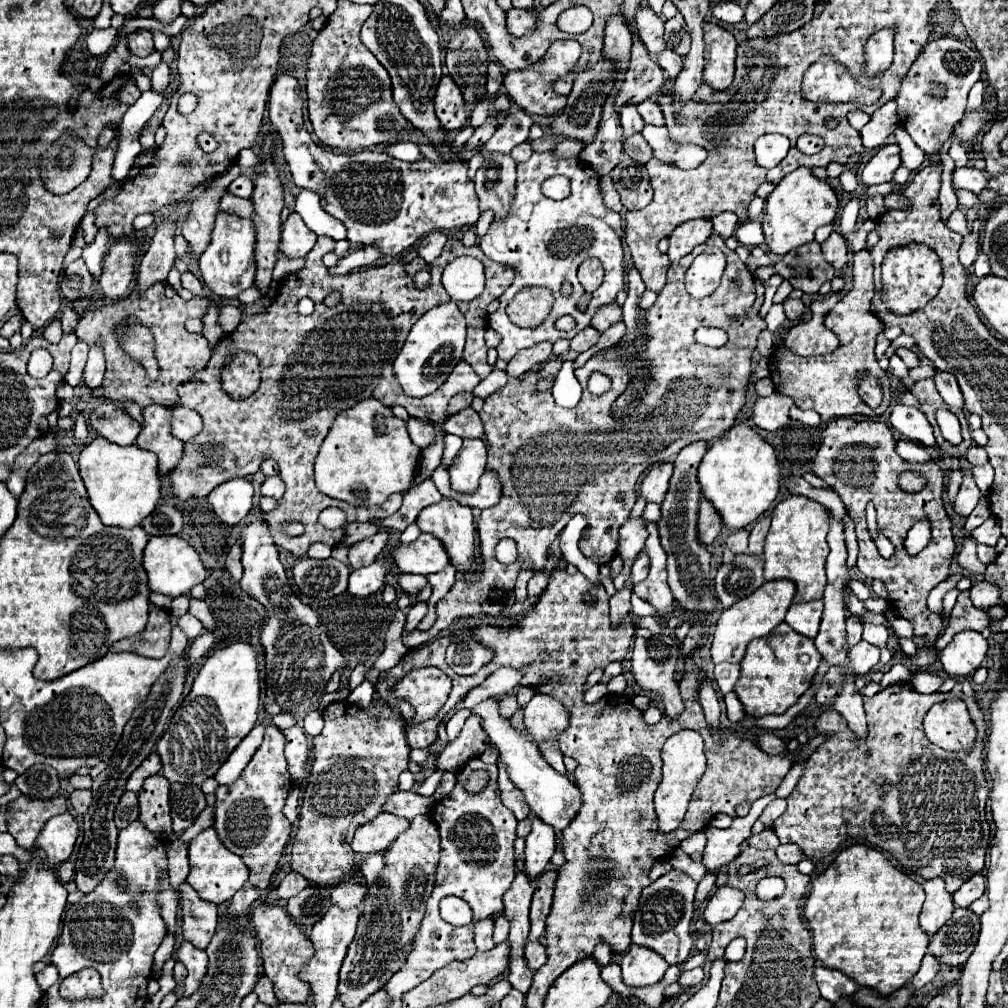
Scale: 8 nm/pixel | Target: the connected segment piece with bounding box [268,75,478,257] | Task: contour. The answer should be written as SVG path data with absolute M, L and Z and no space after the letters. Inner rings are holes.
M278 75L276 81L272 83L270 87L270 97L268 97L268 111L270 111L270 121L272 121L272 127L276 129L276 133L282 137L282 143L284 143L284 159L288 163L288 169L292 173L292 181L296 187L300 189L312 189L312 191L318 191L320 197L324 199L324 211L328 211L332 217L340 219L344 225L346 225L346 239L350 241L352 247L366 247L366 245L374 245L380 249L382 255L398 255L402 251L406 251L408 247L412 247L424 233L430 233L430 231L442 231L442 229L462 229L462 227L472 227L476 221L478 221L478 205L476 205L476 191L474 191L474 183L468 179L466 171L468 171L468 165L466 163L434 163L434 161L428 161L426 157L420 157L418 161L414 163L406 163L406 161L398 161L398 159L390 159L386 153L380 153L380 151L360 151L360 153L332 153L332 151L326 151L322 147L318 147L312 139L310 139L310 133L306 131L304 127L304 115L302 115L302 89L298 85L298 81L292 77L292 75ZM314 165L318 167L318 171L324 175L322 181L314 181Z

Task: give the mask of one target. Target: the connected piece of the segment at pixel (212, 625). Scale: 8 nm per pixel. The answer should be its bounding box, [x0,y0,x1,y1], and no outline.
[190,599,216,633]

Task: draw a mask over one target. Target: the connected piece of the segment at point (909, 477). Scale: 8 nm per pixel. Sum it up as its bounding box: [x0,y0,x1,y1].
[898,471,926,493]

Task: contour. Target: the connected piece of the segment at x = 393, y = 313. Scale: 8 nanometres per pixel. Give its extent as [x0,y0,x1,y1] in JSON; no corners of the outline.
[168,237,492,557]

